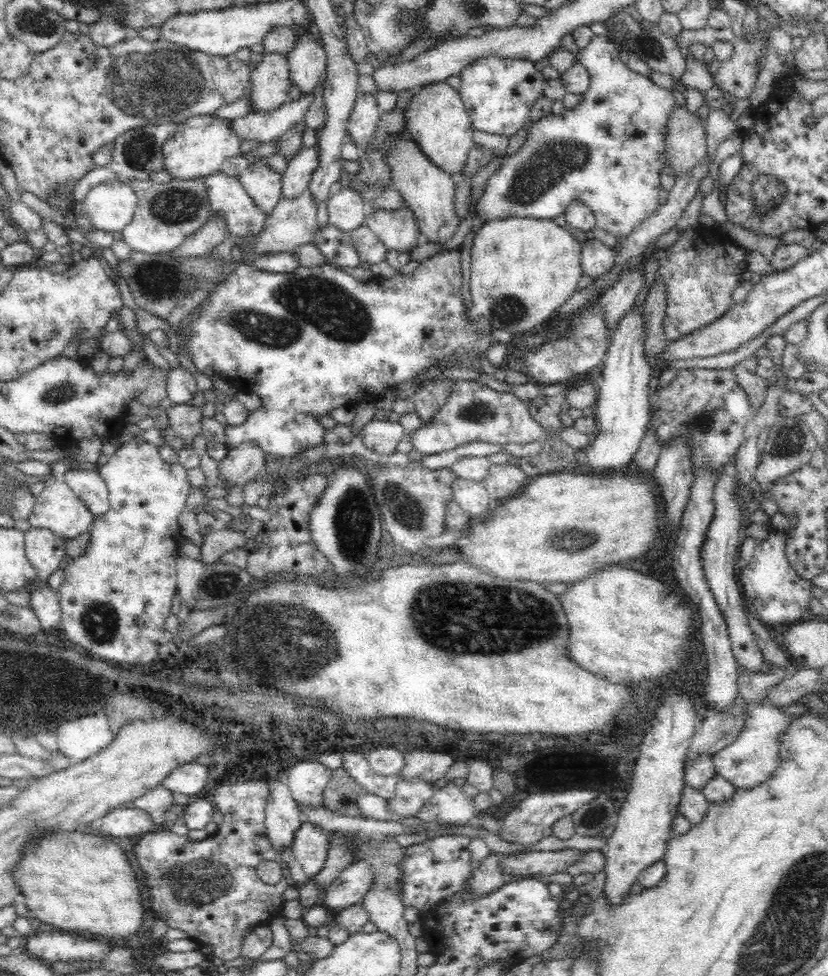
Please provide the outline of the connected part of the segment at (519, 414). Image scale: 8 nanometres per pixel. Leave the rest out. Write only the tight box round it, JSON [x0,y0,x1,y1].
[407,379,589,455]

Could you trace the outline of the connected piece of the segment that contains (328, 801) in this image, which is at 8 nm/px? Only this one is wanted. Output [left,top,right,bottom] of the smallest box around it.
[321,767,369,818]

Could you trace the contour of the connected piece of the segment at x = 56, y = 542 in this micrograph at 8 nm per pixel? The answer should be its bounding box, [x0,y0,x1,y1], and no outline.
[25,526,67,580]

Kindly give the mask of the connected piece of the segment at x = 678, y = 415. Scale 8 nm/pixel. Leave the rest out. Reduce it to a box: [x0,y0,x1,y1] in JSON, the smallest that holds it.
[649,368,754,475]

